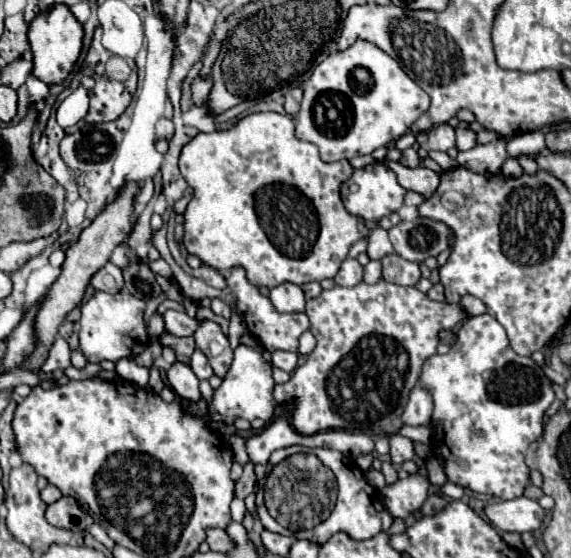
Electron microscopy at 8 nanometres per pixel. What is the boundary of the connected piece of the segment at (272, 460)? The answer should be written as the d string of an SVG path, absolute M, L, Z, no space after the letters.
M298 445L278 449L274 451L269 458L269 463L266 465L267 472L269 472L272 469L272 465L275 466L281 461L285 460L287 457L297 453L313 453L313 449L309 449Z

